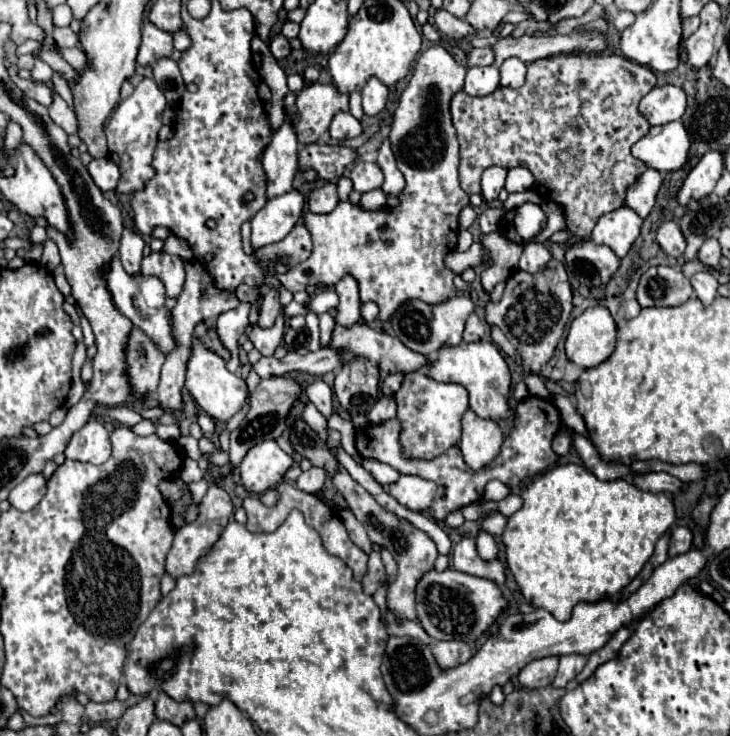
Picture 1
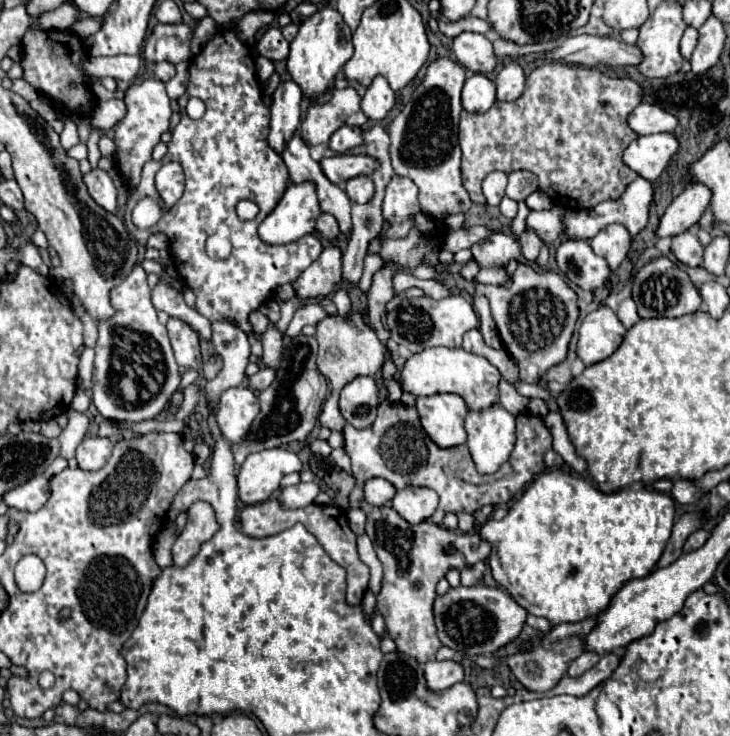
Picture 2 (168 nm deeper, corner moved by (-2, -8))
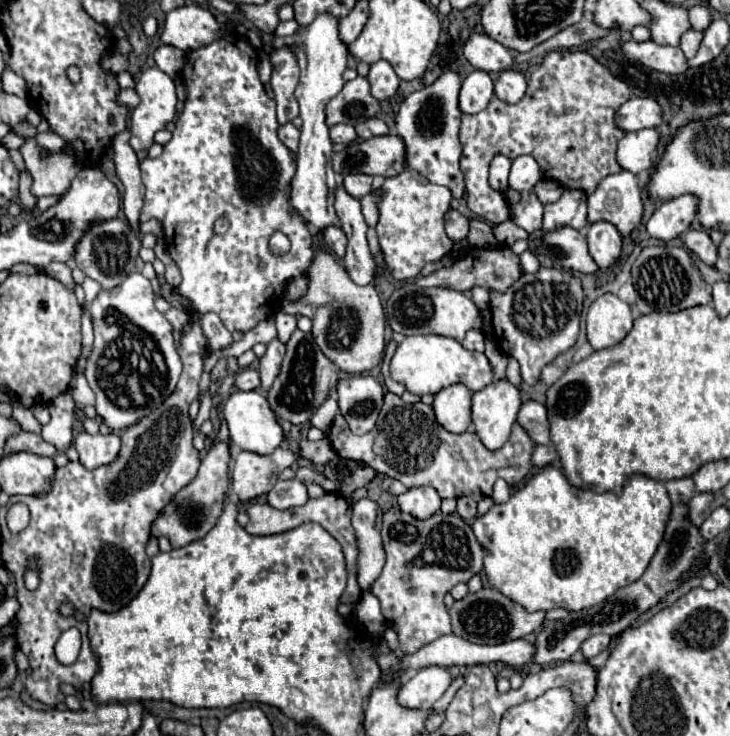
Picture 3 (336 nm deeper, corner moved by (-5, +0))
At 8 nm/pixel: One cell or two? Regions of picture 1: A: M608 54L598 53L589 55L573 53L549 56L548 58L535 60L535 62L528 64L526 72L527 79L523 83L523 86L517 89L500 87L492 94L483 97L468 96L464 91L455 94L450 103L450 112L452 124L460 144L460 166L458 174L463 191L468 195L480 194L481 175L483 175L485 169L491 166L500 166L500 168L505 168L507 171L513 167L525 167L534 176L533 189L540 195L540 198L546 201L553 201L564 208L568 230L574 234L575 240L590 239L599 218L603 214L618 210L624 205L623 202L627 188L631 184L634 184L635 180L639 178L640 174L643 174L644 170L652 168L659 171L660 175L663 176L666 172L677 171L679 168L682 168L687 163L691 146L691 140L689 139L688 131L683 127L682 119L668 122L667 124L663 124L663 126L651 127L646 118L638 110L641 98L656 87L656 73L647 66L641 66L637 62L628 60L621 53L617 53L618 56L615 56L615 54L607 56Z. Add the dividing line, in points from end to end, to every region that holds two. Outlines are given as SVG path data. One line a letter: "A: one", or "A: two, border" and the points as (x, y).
A: two, border (652, 127), (630, 148), (630, 152), (648, 167)

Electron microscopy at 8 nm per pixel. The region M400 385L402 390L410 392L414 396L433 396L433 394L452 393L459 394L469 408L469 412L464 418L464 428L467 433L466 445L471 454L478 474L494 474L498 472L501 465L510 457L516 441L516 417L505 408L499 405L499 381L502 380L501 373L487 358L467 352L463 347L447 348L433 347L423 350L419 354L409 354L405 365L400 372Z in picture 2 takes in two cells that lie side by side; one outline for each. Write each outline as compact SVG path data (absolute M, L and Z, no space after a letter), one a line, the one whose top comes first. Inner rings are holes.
M433 347L419 354L409 354L400 372L402 390L414 396L433 396L433 394L459 394L469 411L481 412L499 402L499 381L501 373L487 358L467 352L463 347Z
M498 404L481 412L469 411L464 418L466 445L478 474L494 474L510 457L516 441L516 417Z

